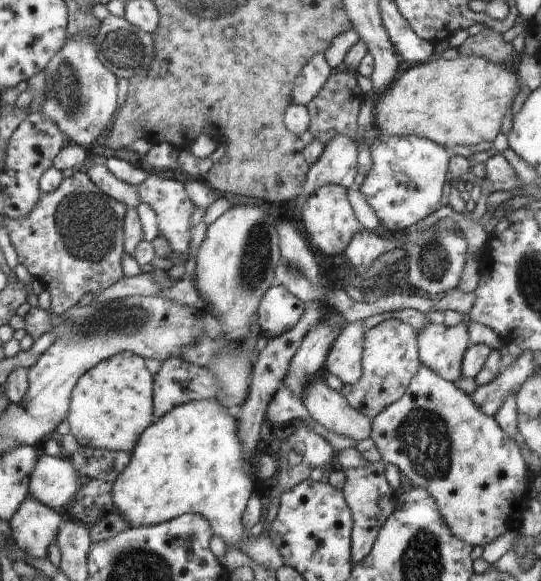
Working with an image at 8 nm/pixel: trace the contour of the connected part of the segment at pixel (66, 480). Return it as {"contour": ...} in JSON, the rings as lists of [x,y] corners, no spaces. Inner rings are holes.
{"contour":[[[47,454],[37,458],[30,477],[28,496],[39,503],[65,512],[83,484],[67,454],[52,457]]]}

